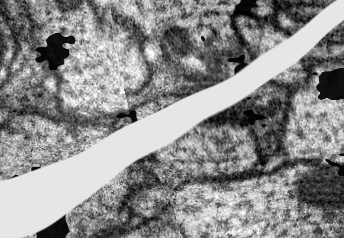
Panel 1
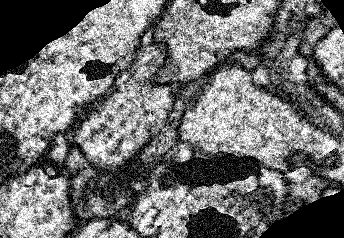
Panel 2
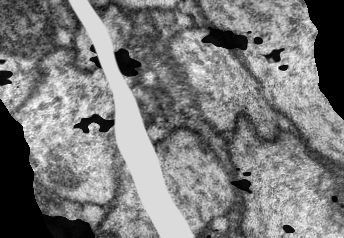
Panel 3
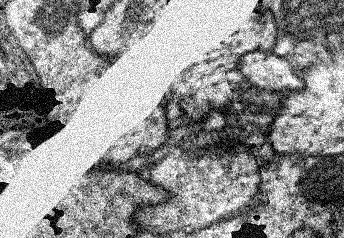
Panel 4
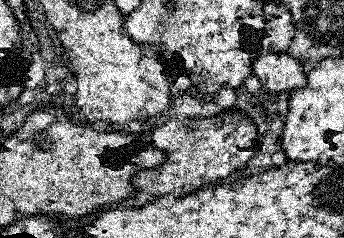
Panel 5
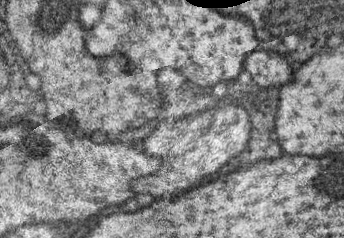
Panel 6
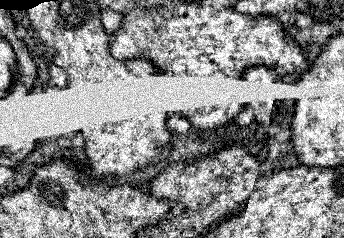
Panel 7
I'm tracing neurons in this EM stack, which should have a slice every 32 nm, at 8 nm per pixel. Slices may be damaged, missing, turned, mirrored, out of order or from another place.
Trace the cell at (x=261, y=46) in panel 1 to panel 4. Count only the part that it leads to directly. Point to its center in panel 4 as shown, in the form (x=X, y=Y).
(x=269, y=72)

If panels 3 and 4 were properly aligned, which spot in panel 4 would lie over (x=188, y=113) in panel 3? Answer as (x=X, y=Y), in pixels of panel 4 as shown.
(x=178, y=144)

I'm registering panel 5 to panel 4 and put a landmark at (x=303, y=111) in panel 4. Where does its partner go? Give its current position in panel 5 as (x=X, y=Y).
(x=307, y=111)

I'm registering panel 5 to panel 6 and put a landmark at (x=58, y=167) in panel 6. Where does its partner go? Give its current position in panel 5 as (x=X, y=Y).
(x=63, y=161)

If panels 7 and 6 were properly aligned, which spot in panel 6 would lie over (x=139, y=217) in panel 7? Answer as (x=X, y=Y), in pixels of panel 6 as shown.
(x=135, y=169)

